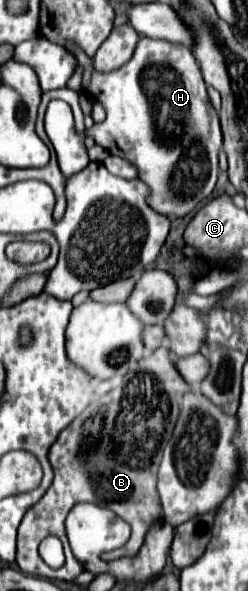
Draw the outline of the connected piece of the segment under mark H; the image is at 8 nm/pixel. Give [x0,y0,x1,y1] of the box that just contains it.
[88,36,222,218]

